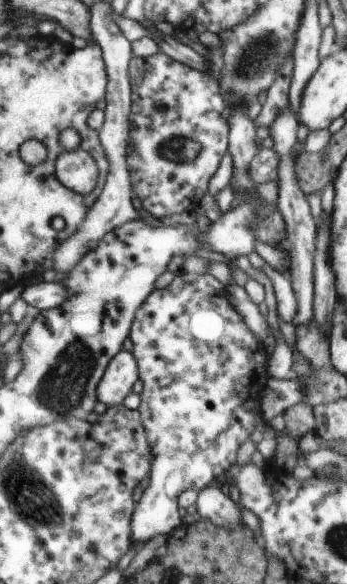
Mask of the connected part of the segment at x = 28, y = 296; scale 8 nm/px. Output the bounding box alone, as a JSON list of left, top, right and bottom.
[22,281,69,311]

